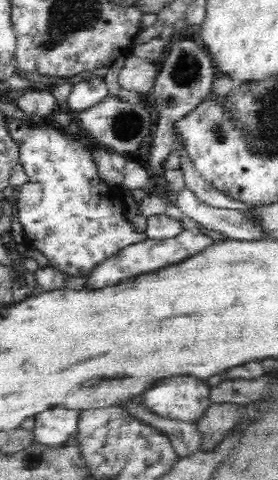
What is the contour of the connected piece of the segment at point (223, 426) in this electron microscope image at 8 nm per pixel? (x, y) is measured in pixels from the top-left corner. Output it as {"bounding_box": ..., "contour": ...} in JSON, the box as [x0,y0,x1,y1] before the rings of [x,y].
{"bounding_box":[197,403,242,450],"contour":[[[236,403],[210,404],[197,425],[201,434],[201,450],[212,450],[236,425],[242,416],[241,406]]]}

